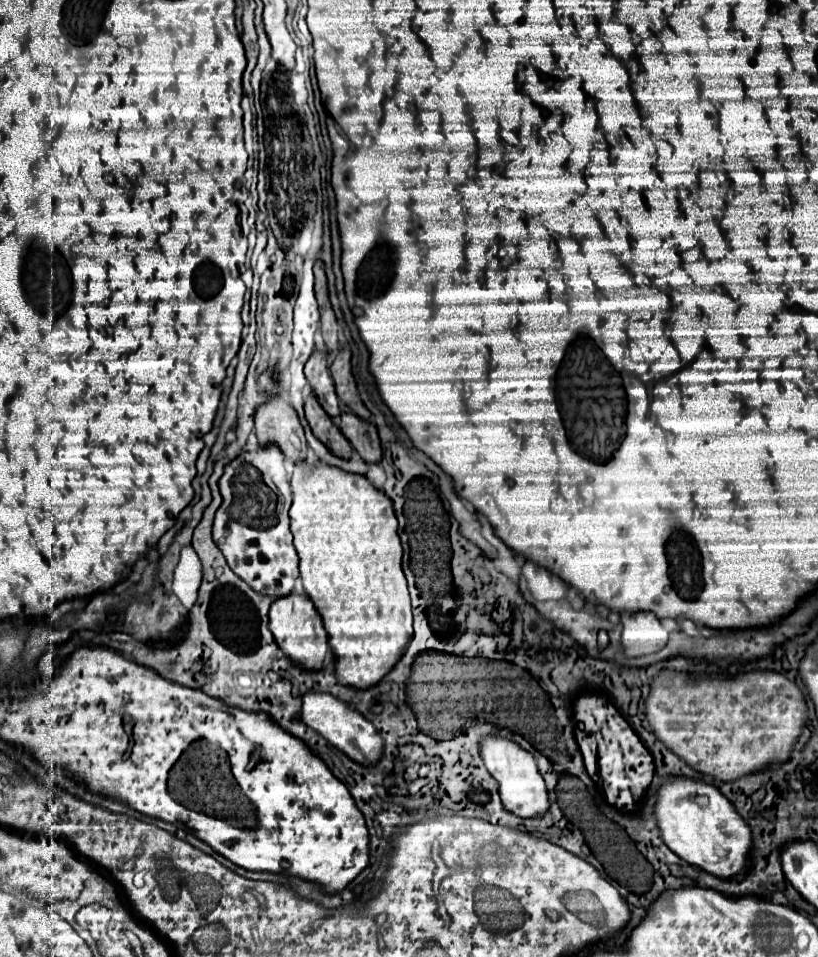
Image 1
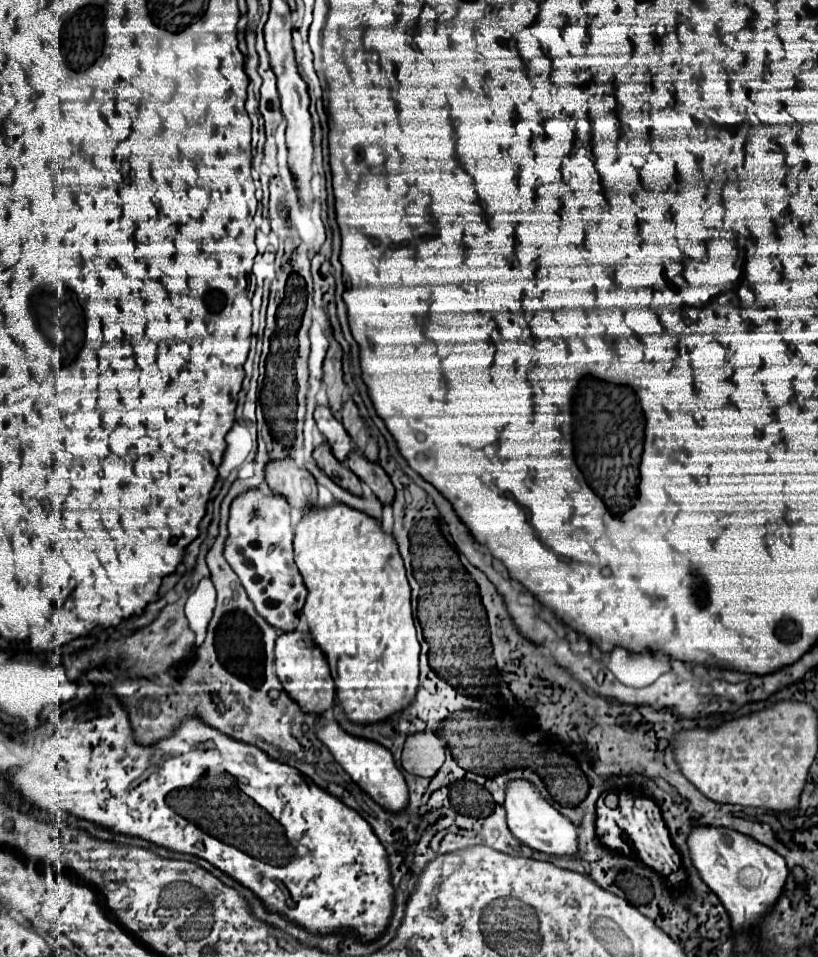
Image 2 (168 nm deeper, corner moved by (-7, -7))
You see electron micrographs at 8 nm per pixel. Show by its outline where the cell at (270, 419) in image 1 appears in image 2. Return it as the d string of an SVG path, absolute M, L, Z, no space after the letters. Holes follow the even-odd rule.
M268 460L264 472L266 472L266 482L270 490L282 492L290 500L290 506L304 510L316 504L316 480L308 470L302 470L294 460Z

